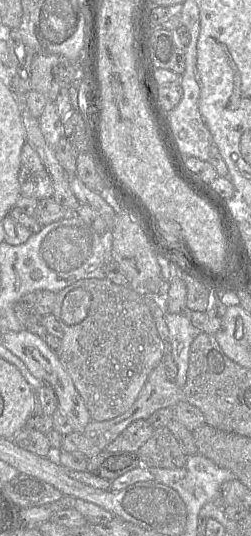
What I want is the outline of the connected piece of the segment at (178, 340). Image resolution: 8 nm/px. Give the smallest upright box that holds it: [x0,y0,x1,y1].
[165,311,200,388]

